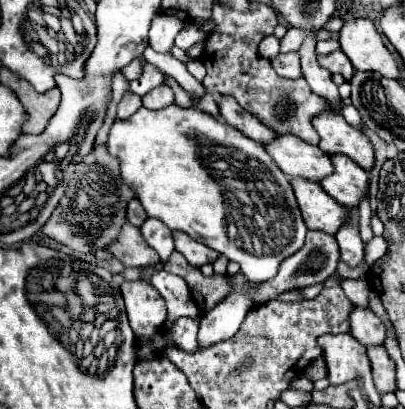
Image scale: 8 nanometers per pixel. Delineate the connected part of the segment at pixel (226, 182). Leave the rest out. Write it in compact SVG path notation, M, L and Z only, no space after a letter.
M176 104L156 112L140 108L132 118L112 124L108 152L120 160L124 182L136 192L148 216L162 220L170 230L186 232L228 260L238 262L248 284L262 284L274 278L280 262L304 244L308 228L294 198L290 178L284 176L264 146L198 108L184 110Z

